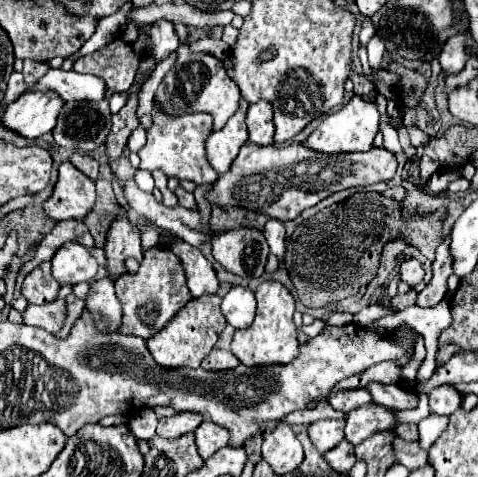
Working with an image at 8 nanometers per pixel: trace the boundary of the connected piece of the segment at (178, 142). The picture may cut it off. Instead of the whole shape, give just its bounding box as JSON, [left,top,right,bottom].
[138,106,218,184]

